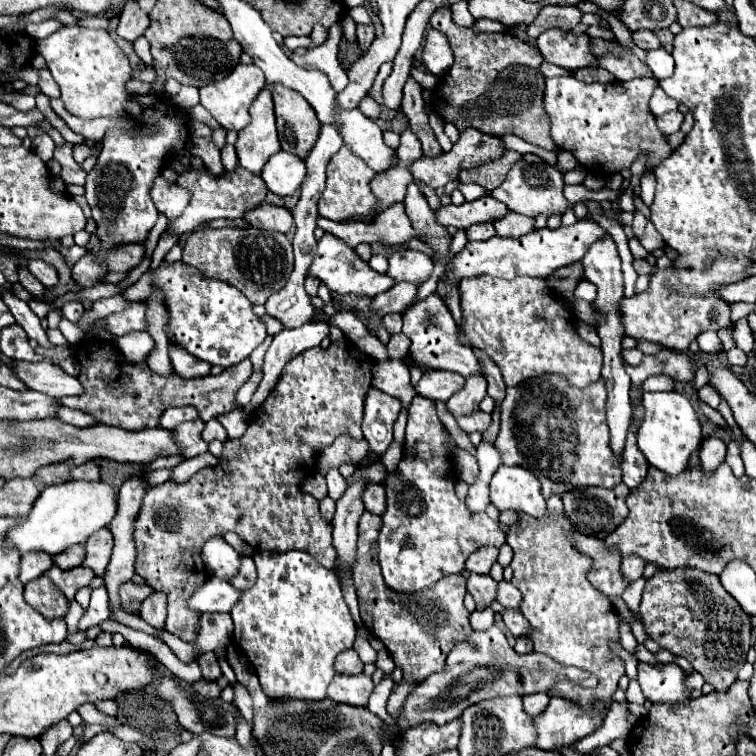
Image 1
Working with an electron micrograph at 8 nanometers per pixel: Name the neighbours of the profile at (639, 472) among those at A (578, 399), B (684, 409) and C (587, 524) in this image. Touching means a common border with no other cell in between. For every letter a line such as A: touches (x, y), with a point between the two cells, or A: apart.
A: touches (621, 469)
B: touches (640, 450)
C: touches (626, 485)

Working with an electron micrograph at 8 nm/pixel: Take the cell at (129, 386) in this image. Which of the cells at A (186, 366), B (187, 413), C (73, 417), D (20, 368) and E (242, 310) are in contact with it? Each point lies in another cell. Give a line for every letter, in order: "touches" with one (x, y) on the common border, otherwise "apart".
A: touches (189, 377)
B: touches (179, 406)
C: touches (82, 410)
D: touches (76, 394)
E: touches (235, 363)

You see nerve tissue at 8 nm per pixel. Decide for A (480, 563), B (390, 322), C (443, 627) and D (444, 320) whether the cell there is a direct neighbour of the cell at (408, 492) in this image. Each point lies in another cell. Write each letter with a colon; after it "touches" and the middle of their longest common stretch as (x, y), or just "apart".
A: touches (477, 550)
B: apart
C: touches (383, 575)
D: apart

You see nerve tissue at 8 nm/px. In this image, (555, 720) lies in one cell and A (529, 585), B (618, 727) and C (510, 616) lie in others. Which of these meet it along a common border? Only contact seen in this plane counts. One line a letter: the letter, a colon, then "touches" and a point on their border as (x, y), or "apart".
A: touches (580, 704)
B: touches (596, 730)
C: apart

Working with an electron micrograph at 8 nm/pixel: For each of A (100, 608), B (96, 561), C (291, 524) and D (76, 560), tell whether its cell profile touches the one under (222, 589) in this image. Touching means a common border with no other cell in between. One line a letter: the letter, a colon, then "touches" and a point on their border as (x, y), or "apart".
A: apart
B: apart
C: touches (192, 596)
D: apart

